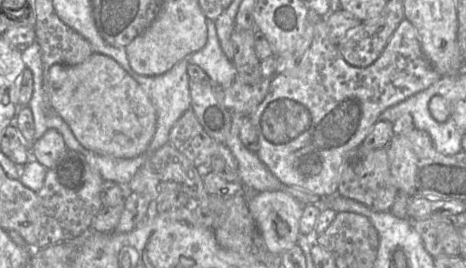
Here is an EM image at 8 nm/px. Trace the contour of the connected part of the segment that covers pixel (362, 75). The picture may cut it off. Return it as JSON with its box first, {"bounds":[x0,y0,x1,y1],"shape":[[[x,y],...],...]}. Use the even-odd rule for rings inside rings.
{"bounds":[247,16,441,197],"shape":[[[322,16],[314,27],[311,43],[301,55],[299,63],[273,75],[264,100],[247,116],[258,136],[256,153],[284,185],[304,188],[321,197],[334,196],[348,153],[362,144],[380,120],[381,114],[427,89],[440,77],[441,74],[422,49],[416,28],[406,18],[400,22],[378,59],[367,67],[361,67],[345,61],[331,41],[325,16]]]}

